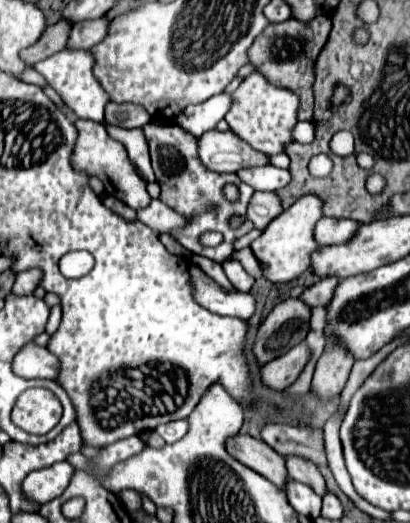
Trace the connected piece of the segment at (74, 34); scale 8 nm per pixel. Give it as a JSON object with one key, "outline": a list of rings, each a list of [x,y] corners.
{"outline":[[[108,18],[76,22],[72,32],[70,32],[68,48],[92,48],[92,46],[96,46],[98,42],[102,42],[106,38],[108,26],[110,26]]]}

